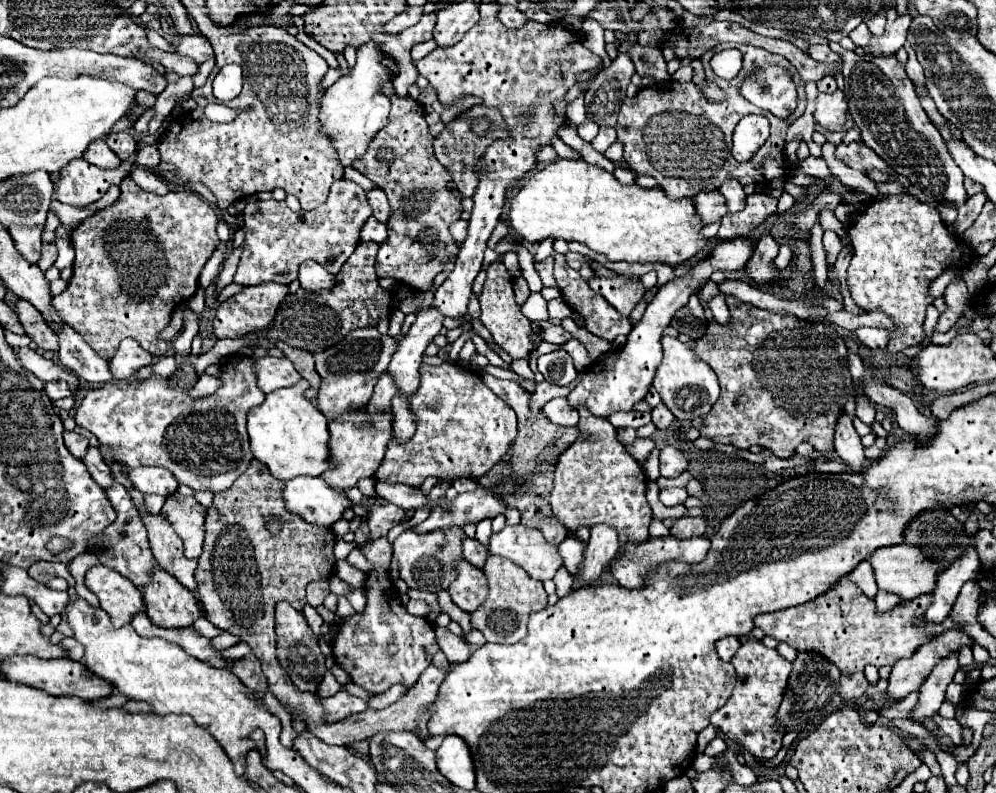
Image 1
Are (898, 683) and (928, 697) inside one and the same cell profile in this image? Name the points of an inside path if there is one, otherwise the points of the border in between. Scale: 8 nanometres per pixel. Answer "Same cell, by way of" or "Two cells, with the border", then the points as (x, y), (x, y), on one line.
Two cells, with the border (918, 689), (921, 688), (921, 685), (924, 683), (924, 680), (931, 674), (932, 668), (935, 668), (936, 664), (939, 663), (939, 661), (941, 660)

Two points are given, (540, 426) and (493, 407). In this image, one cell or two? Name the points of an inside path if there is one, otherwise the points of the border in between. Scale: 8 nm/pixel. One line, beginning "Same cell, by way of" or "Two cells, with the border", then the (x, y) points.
Two cells, with the border (512, 445), (518, 435), (517, 414), (515, 410), (512, 410), (512, 407), (509, 407), (498, 395), (495, 395), (489, 389), (489, 386), (483, 382)

